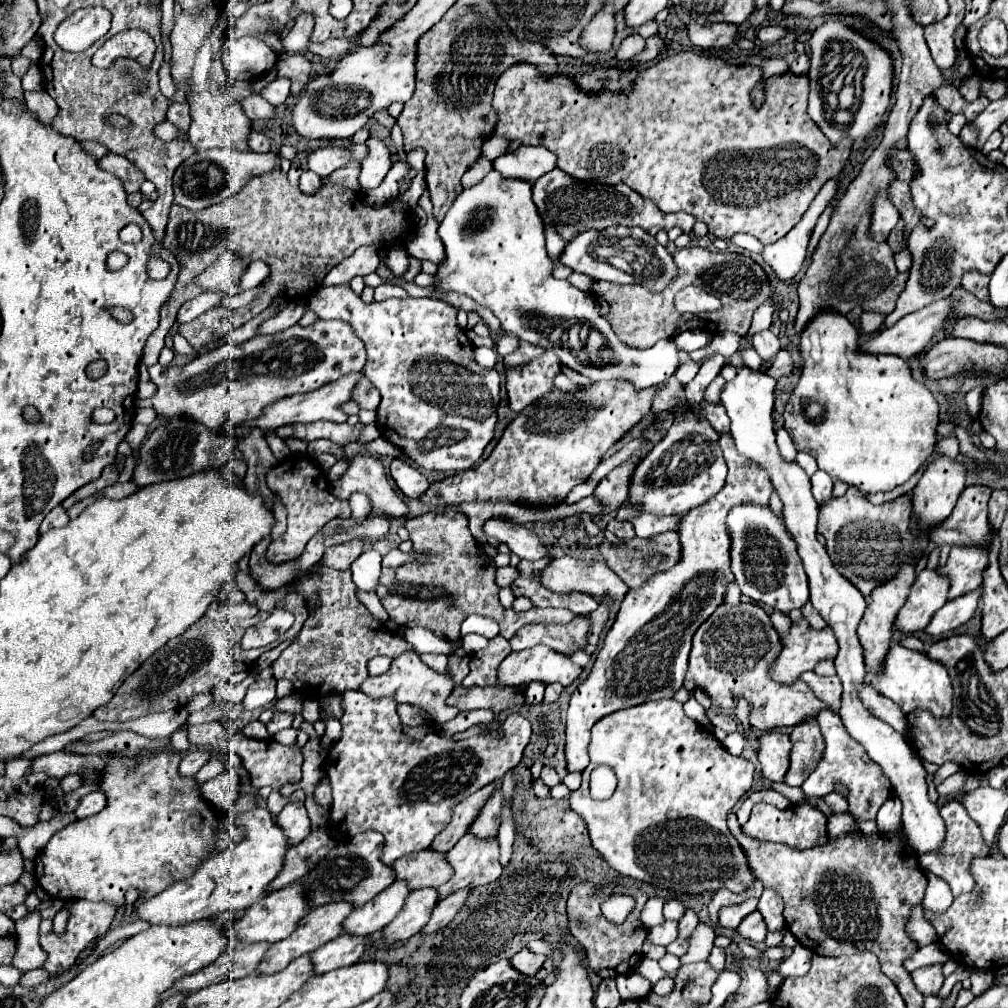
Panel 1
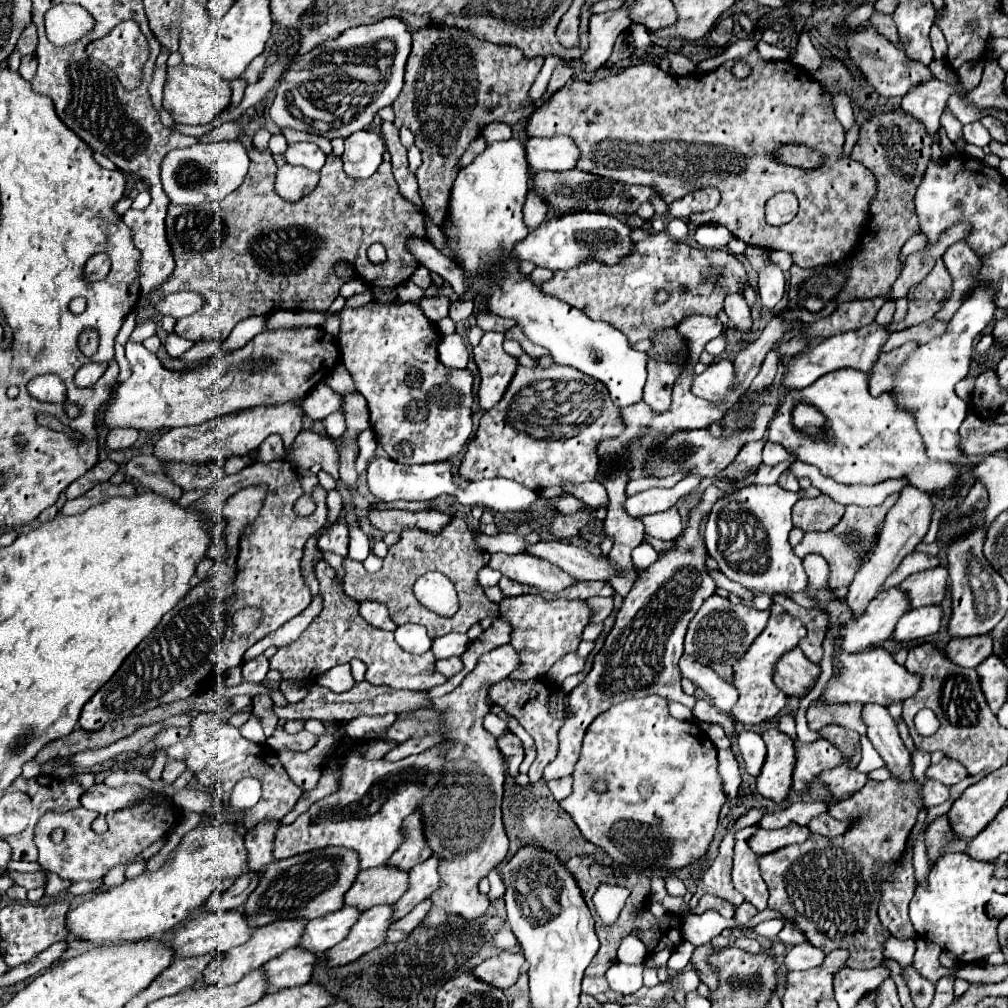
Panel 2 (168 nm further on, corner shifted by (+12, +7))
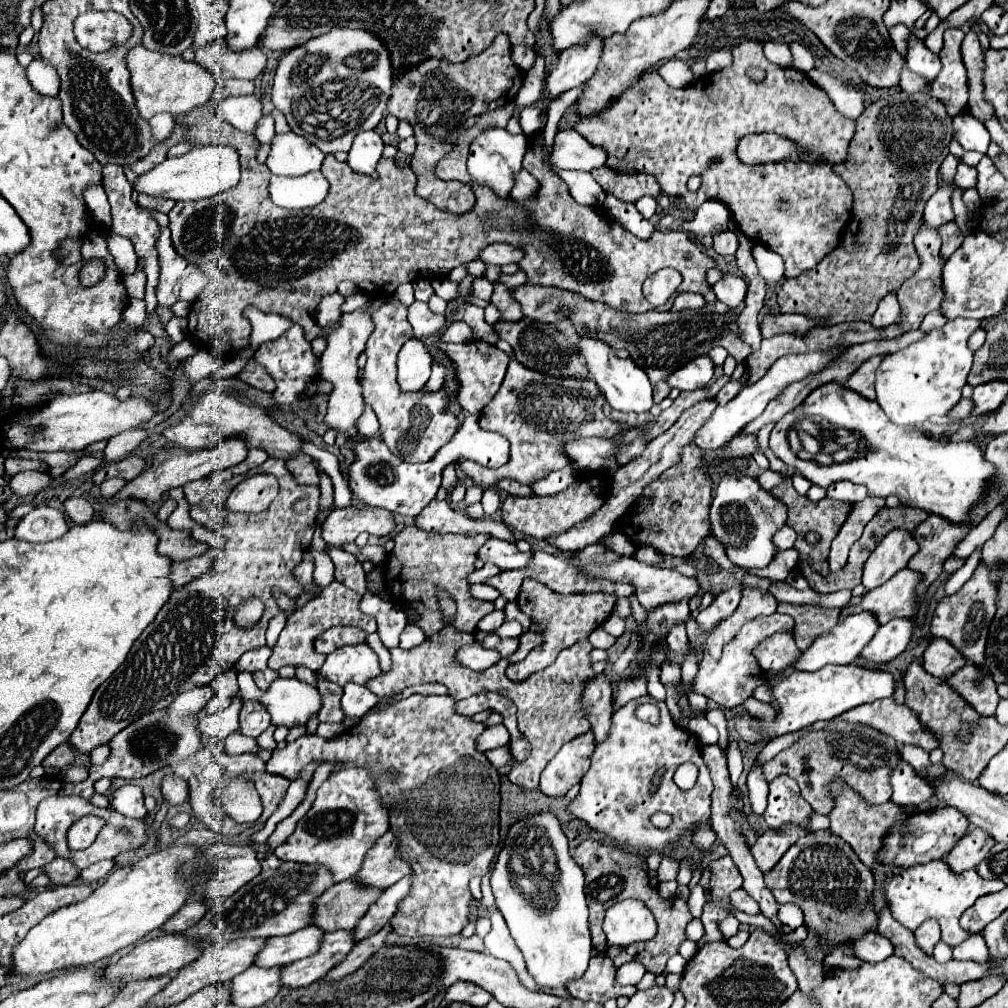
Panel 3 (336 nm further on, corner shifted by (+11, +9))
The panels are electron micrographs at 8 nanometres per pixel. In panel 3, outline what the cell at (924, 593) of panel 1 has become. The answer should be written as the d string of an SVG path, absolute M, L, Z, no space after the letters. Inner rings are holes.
M859 613L859 615L849 615L849 619L843 619L839 621L831 631L819 635L811 647L807 647L797 659L795 663L791 665L791 669L797 669L797 671L817 671L829 663L833 665L849 665L855 661L855 657L859 655L859 651L873 639L873 635L877 633L879 625L877 621L873 619L873 615L869 613Z

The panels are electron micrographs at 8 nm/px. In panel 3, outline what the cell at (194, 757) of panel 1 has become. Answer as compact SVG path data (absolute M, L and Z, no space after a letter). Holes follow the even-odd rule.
M169 775L161 785L161 793L169 807L179 807L187 801L187 783L177 775Z

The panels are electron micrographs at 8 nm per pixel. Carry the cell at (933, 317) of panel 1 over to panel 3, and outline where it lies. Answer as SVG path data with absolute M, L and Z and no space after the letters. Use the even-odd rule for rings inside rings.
M805 353L805 355L785 355L781 357L763 379L759 379L757 383L745 387L733 401L729 401L727 405L719 405L715 409L715 413L699 427L697 435L695 435L695 445L699 449L721 449L725 447L733 437L737 437L753 419L757 419L763 409L767 407L769 399L773 399L777 393L781 393L789 383L795 383L807 375L815 375L819 373L823 367L827 367L833 359L837 359L841 353Z

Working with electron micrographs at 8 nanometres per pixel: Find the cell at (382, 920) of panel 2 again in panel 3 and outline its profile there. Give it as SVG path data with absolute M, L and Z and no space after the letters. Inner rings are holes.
M351 931L325 933L317 953L299 959L297 963L289 963L281 969L281 987L299 989L323 979L329 969L333 969L339 961L345 959L353 945L355 941Z

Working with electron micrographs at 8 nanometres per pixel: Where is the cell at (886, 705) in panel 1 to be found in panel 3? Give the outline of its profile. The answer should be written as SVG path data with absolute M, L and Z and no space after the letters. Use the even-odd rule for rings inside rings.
M901 761L897 769L891 773L891 787L891 801L901 807L915 807L933 797L933 787L925 779L917 777L913 767L905 761Z

